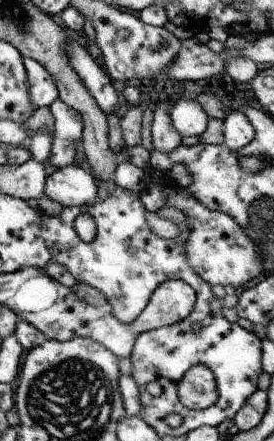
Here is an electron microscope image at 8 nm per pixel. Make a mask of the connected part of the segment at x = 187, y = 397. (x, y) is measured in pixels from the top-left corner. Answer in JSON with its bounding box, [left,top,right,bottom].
[177,366,219,410]

